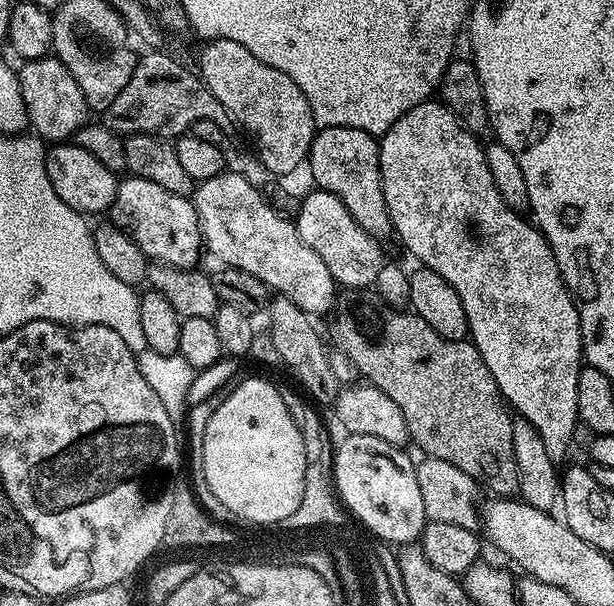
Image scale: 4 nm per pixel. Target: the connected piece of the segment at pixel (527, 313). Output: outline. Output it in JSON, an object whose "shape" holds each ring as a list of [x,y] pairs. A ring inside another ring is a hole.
{"shape":[[[431,99],[422,101],[412,111],[408,111],[402,117],[392,123],[392,127],[387,133],[381,134],[378,146],[378,158],[380,159],[380,175],[382,176],[382,186],[384,187],[384,203],[388,207],[388,215],[393,232],[398,233],[402,240],[402,245],[418,260],[425,268],[436,271],[436,275],[444,275],[452,287],[456,287],[456,295],[464,303],[464,311],[468,315],[470,324],[469,340],[474,342],[492,379],[496,379],[498,390],[502,392],[503,398],[515,414],[520,415],[521,420],[532,423],[532,427],[544,439],[544,448],[555,463],[562,463],[566,457],[566,444],[569,446],[574,439],[574,428],[579,425],[578,408],[576,407],[576,379],[578,372],[583,367],[582,355],[582,328],[580,327],[580,315],[578,307],[571,297],[564,279],[560,275],[560,267],[556,263],[554,248],[546,242],[546,236],[537,224],[531,223],[523,214],[514,212],[504,203],[500,191],[496,191],[496,183],[492,183],[492,171],[488,171],[488,159],[486,151],[481,141],[475,134],[468,132],[467,129],[456,119],[456,115],[443,105],[441,100]]]}

